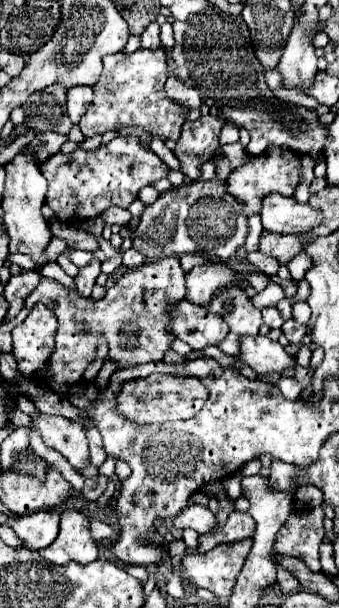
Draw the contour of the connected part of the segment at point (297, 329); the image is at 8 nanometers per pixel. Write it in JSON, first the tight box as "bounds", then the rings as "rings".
{"bounds":[282,319,306,345],"rings":[[[288,319],[284,325],[282,325],[282,333],[286,335],[286,339],[292,343],[292,345],[298,345],[302,341],[302,337],[306,335],[306,327],[300,325],[298,321],[294,319]]]}

